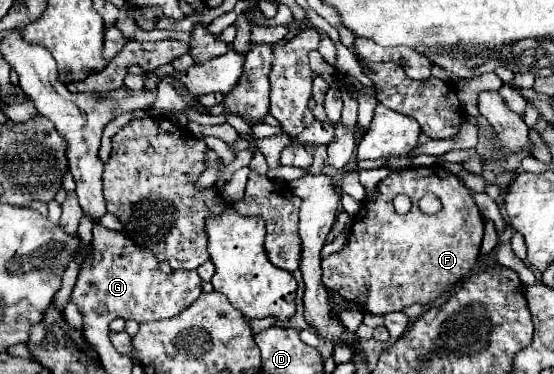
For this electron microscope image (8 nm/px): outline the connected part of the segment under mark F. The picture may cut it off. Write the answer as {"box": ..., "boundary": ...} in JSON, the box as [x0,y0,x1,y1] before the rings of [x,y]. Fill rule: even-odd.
{"box":[321,165,483,313],"boundary":[[[441,165],[433,167],[409,167],[409,169],[395,169],[389,177],[385,177],[379,183],[379,195],[363,203],[363,209],[357,213],[355,223],[351,227],[351,237],[349,243],[339,251],[329,255],[327,259],[321,261],[323,269],[323,283],[329,289],[337,289],[341,295],[345,295],[349,301],[361,297],[361,289],[367,287],[369,293],[363,299],[363,309],[373,311],[373,313],[393,313],[393,311],[403,311],[405,307],[413,303],[423,303],[429,305],[433,303],[447,287],[459,283],[463,277],[467,277],[477,263],[479,249],[481,249],[481,239],[483,239],[483,215],[479,207],[475,205],[471,189],[467,189],[461,179],[449,171],[445,171]],[[397,193],[405,193],[411,197],[411,209],[405,215],[395,213],[393,209],[393,197]],[[427,193],[435,193],[443,207],[435,215],[425,215],[417,203],[419,199]]]}

